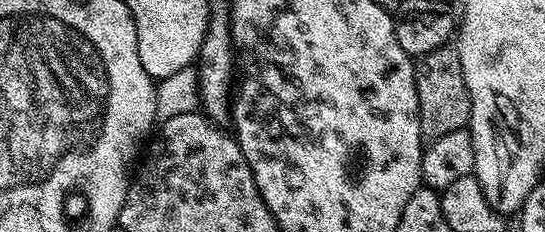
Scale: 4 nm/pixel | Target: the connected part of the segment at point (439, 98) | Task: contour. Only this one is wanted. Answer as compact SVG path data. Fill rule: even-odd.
M456 44L444 45L420 58L415 65L415 83L417 84L417 114L422 138L434 141L447 135L447 131L464 129L468 126L471 99L467 91L467 83L463 79L463 63Z

